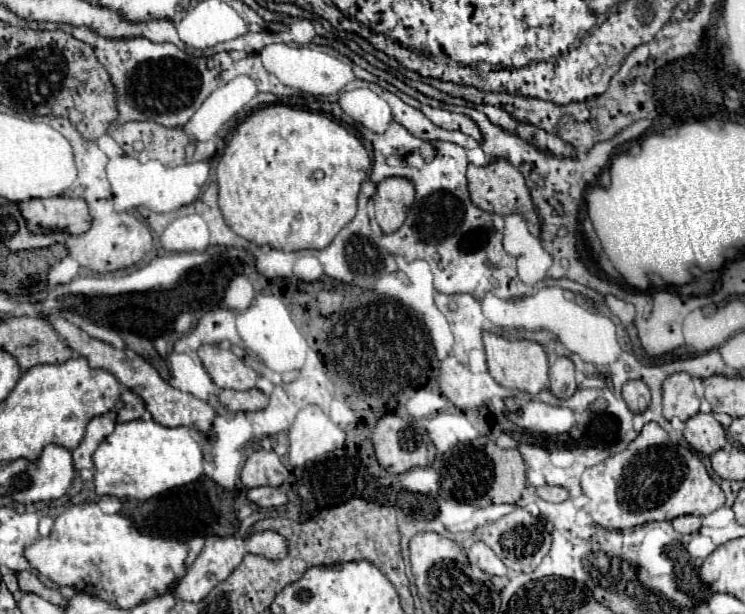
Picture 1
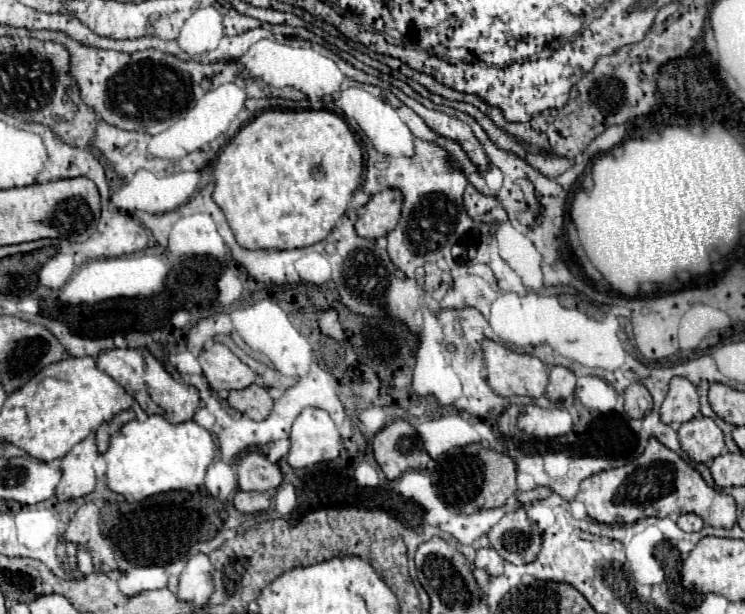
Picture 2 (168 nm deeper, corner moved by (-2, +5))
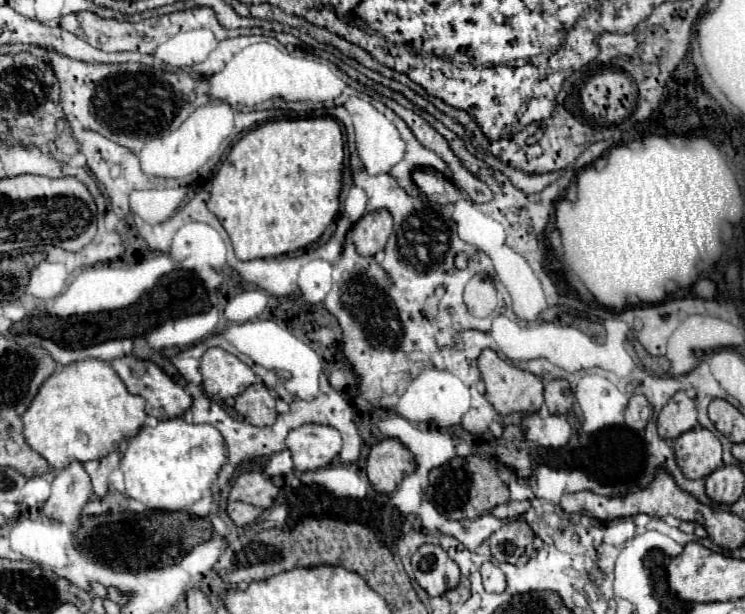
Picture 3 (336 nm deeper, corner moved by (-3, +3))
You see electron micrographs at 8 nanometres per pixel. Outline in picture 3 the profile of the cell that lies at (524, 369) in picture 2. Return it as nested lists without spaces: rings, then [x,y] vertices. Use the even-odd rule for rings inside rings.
[[[483,349],[481,357],[479,357],[479,371],[481,371],[481,379],[485,383],[485,395],[499,415],[537,413],[539,407],[543,405],[543,381],[529,371],[509,365],[501,357],[497,357],[497,353],[493,349]]]

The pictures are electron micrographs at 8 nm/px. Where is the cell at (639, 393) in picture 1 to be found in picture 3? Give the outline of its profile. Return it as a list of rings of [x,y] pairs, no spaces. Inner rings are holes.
[[[631,395],[629,397],[629,405],[625,411],[625,425],[629,429],[633,429],[633,431],[645,429],[651,415],[653,415],[653,409],[643,395]]]

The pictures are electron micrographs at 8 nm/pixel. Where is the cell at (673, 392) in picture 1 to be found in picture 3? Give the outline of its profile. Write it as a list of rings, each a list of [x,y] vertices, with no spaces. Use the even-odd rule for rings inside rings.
[[[685,391],[675,393],[657,417],[659,435],[663,439],[677,439],[679,435],[695,429],[697,425],[699,423],[697,423],[695,403],[691,397],[687,397]]]

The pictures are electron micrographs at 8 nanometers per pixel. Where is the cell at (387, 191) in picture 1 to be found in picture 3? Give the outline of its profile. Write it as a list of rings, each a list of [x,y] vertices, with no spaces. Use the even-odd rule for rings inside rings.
[[[385,209],[363,215],[351,231],[357,253],[363,257],[373,257],[375,253],[383,251],[391,235],[391,229],[393,229],[393,221]]]

